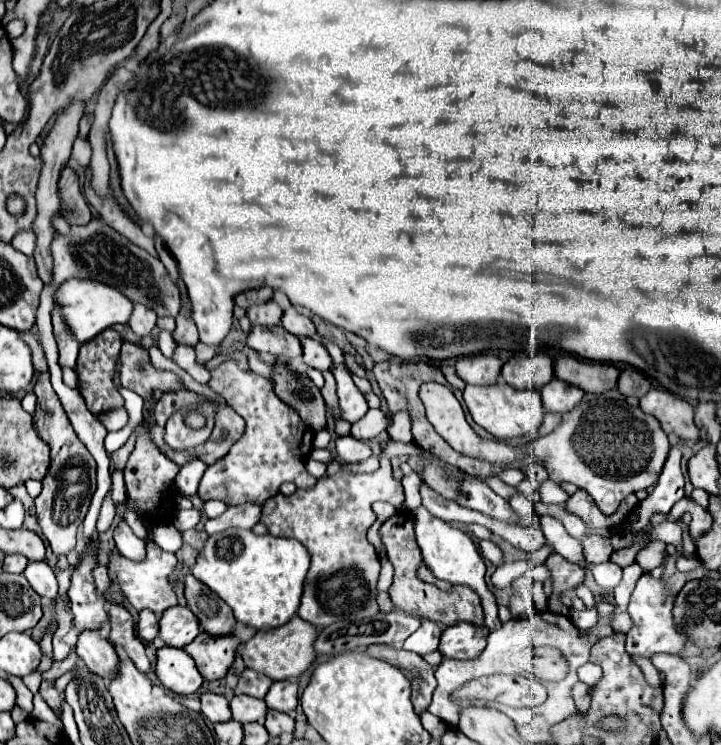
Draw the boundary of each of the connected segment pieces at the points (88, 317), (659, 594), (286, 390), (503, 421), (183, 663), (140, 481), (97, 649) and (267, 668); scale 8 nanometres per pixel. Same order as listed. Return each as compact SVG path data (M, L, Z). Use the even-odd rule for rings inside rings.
M68 279L62 283L56 291L56 303L60 305L66 327L80 345L112 325L126 325L132 315L132 303L118 289L90 279Z
M644 573L638 579L638 583L632 591L630 603L628 603L628 613L634 621L634 627L626 633L626 651L630 655L644 655L644 657L652 657L654 653L678 655L684 649L686 639L680 637L680 633L676 631L674 617L672 617L672 605L674 605L674 597L668 595L666 583L650 577L648 573Z
M280 367L274 371L274 391L284 403L300 413L308 427L314 431L322 431L326 427L326 403L320 389L308 375L294 375L292 371Z
M498 383L492 387L466 385L464 403L472 419L480 427L484 427L488 433L492 433L496 439L512 439L512 437L522 437L522 435L536 437L542 425L542 417L544 417L544 407L542 407L542 399L538 391L518 391L504 383Z
M162 647L156 651L156 677L166 689L178 695L192 695L202 685L202 675L194 659L184 649L176 647Z
M138 427L136 449L132 451L132 455L124 467L124 481L126 481L126 489L128 489L128 499L138 505L138 509L146 521L172 523L172 519L176 515L176 503L174 503L174 491L172 491L170 483L176 477L178 469L180 467L176 463L172 463L170 459L166 459L158 451L158 447L148 439L148 429Z
M84 631L78 639L76 653L94 675L100 675L108 681L118 675L120 657L116 655L114 645L108 639L102 639L98 631Z
M296 615L292 621L288 621L286 625L278 627L278 629L258 631L248 643L244 643L242 659L244 659L248 669L254 669L254 671L266 675L272 681L298 679L312 665L312 661L316 659L316 651L314 651L316 637L318 637L316 627L312 627L310 623L304 623Z

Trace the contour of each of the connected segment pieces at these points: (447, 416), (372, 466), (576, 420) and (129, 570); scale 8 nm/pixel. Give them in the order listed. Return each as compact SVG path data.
M424 383L422 389L420 389L420 399L426 407L426 417L428 421L432 423L432 427L436 429L438 435L442 435L456 451L464 453L464 455L470 455L470 457L478 457L478 459L484 459L484 461L490 461L490 463L522 463L524 455L528 451L524 449L514 449L510 445L504 445L500 441L488 441L488 439L480 439L472 427L468 425L466 417L464 417L464 411L460 409L460 403L458 399L454 397L454 393L446 387L446 385L438 385L438 383Z
M371 456L358 464L344 464L342 471L352 473L372 473L379 467L379 459L380 456Z
M624 399L582 401L578 407L562 415L562 425L554 429L554 433L534 441L534 457L542 461L548 477L556 483L568 481L588 491L604 515L614 515L614 511L618 509L618 505L626 495L654 485L666 463L668 451L670 451L670 441L668 435L662 431L660 423L652 415L642 413L640 407L630 407Z
M148 541L148 555L144 561L136 563L136 561L130 561L130 559L118 555L118 553L112 553L108 569L110 569L110 577L116 577L116 581L122 587L122 593L126 595L126 599L134 605L137 611L149 609L154 613L161 614L168 607L178 603L176 593L168 581L168 577L176 569L176 563L178 563L178 559L174 553L166 553L154 541Z

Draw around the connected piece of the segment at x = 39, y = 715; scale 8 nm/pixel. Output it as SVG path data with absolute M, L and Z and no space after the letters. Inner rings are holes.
M38 693L34 695L34 711L32 711L32 717L34 719L40 719L40 721L50 721L50 723L56 721L52 709L46 705L46 701Z

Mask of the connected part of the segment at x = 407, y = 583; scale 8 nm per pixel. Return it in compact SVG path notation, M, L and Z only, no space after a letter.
M398 511L394 517L390 517L380 527L380 537L382 537L382 543L386 547L388 559L394 565L394 581L392 581L388 595L390 595L390 601L394 603L396 609L410 613L410 615L416 615L416 617L422 617L422 619L442 623L446 627L456 625L460 621L482 625L484 613L482 613L480 597L470 587L454 585L452 591L442 591L436 585L424 583L418 577L420 553L418 553L418 545L416 545L416 537L414 537L414 515L410 511Z

